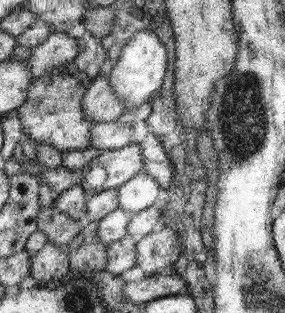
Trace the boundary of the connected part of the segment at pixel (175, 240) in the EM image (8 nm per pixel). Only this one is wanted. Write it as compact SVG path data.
M158 228L136 242L136 267L146 276L158 275L168 265L181 257L181 237L171 228Z

